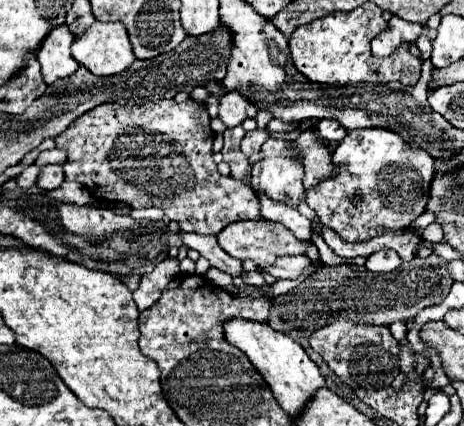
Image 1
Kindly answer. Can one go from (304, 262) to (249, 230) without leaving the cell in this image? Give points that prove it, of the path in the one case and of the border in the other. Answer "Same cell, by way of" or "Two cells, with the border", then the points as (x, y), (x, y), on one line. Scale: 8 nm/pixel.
Two cells, with the border (269, 268), (270, 265), (275, 265), (276, 261), (279, 258), (285, 256), (306, 255)

